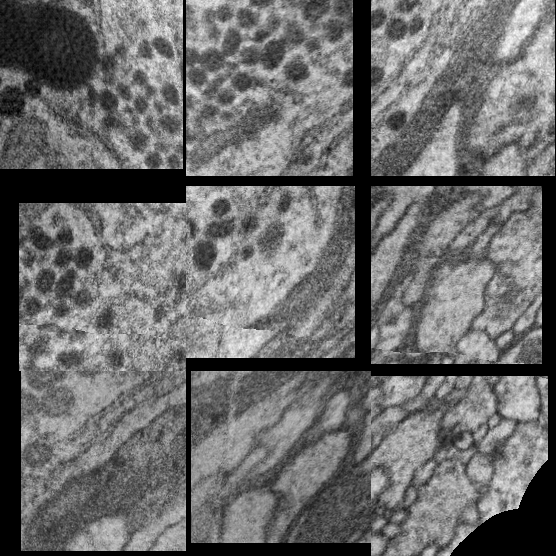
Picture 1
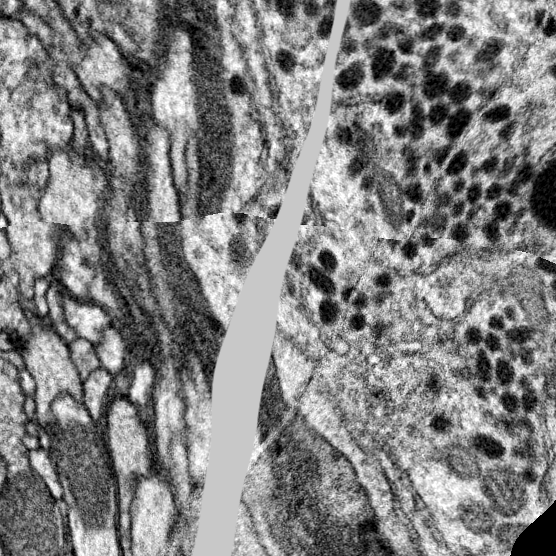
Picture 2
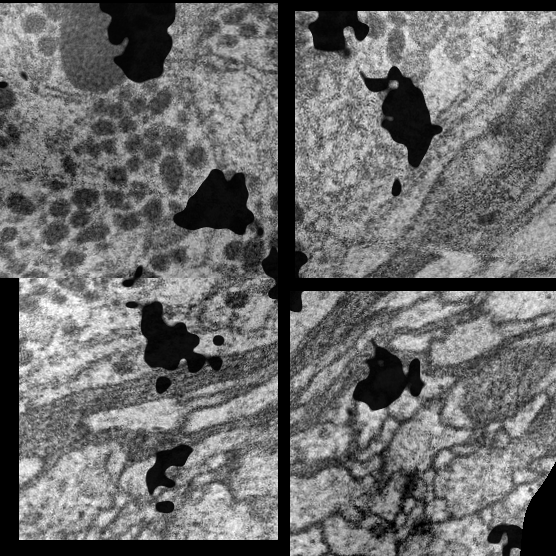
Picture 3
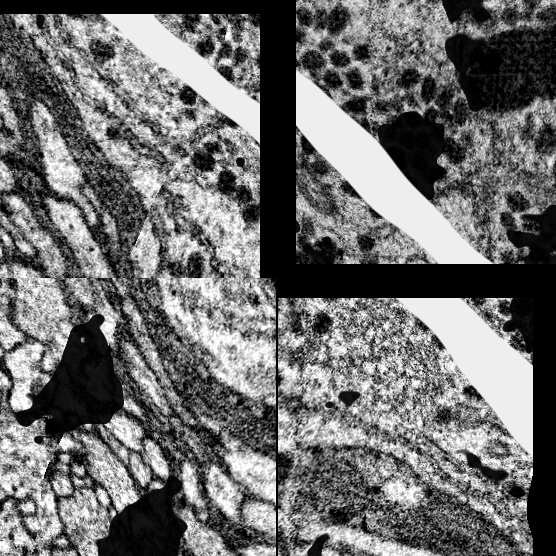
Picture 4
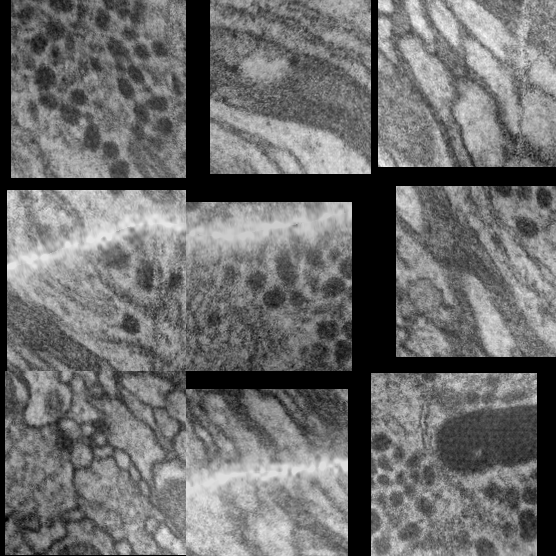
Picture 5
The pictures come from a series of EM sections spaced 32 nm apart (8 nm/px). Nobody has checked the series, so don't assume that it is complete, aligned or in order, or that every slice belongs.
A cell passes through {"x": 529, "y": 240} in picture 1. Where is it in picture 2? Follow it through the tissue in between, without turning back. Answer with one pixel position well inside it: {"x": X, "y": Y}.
{"x": 2, "y": 67}

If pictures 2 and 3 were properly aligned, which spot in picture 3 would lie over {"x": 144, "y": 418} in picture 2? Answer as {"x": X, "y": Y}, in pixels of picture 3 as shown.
{"x": 441, "y": 329}

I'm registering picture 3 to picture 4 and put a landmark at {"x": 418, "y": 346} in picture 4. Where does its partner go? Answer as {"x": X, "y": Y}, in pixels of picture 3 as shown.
{"x": 339, "y": 103}

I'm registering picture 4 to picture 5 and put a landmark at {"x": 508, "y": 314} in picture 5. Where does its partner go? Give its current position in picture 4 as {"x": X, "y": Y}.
{"x": 72, "y": 139}

